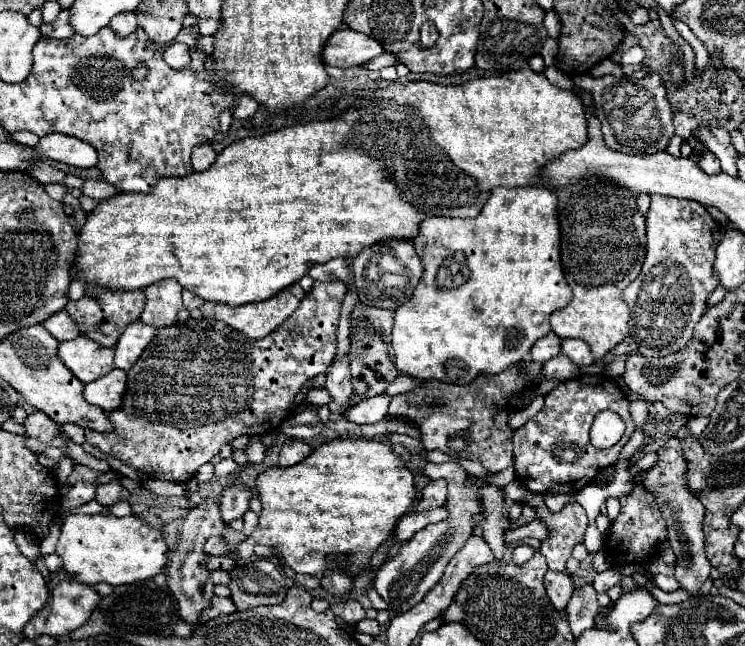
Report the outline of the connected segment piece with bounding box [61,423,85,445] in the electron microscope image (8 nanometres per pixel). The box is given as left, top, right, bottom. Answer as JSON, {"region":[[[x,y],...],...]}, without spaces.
{"region":[[[65,423],[65,425],[61,425],[61,431],[63,433],[67,433],[75,443],[85,443],[85,435],[83,435],[83,429],[79,427],[79,425],[71,425],[71,423]]]}

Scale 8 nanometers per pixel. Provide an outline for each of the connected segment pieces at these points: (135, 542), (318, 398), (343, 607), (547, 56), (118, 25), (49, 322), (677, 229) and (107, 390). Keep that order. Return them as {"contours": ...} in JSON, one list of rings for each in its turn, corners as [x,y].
{"contours":[[[[69,515],[61,527],[55,553],[63,559],[63,571],[87,585],[101,581],[109,585],[125,585],[151,579],[161,573],[169,561],[163,533],[133,515]]],[[[321,387],[321,389],[311,389],[311,391],[307,393],[307,401],[313,403],[313,405],[325,405],[325,403],[329,403],[329,391],[327,391],[325,387]]],[[[339,601],[331,605],[331,611],[345,623],[359,623],[365,619],[365,609],[359,601]]],[[[547,39],[541,51],[541,57],[545,61],[545,65],[553,65],[555,63],[555,55],[557,55],[557,39]]],[[[123,13],[123,15],[115,15],[115,19],[111,19],[109,27],[115,31],[115,35],[119,37],[127,37],[137,29],[137,19],[133,13]]],[[[57,311],[55,315],[47,317],[43,321],[43,327],[57,339],[57,341],[69,341],[79,335],[77,323],[69,317],[67,311]]],[[[651,195],[647,221],[647,255],[637,279],[623,291],[629,305],[629,335],[641,355],[671,355],[693,337],[693,327],[705,313],[705,301],[717,287],[713,273],[715,247],[723,227],[713,221],[705,205],[687,199]]],[[[113,369],[107,375],[99,377],[97,381],[91,381],[85,385],[85,391],[83,391],[85,401],[101,407],[103,411],[113,411],[121,405],[125,383],[127,383],[127,373],[121,369]]]]}

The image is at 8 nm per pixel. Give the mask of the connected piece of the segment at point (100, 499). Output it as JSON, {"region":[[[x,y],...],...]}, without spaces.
{"region":[[[113,479],[113,481],[97,487],[95,501],[103,507],[109,507],[109,505],[115,505],[117,501],[123,501],[123,499],[129,499],[129,497],[131,497],[131,493],[117,479]]]}

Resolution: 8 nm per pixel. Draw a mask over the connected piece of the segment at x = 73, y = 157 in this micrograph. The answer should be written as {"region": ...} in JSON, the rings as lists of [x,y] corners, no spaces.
{"region":[[[49,133],[41,137],[37,151],[53,161],[61,161],[73,167],[95,167],[97,165],[97,153],[89,143],[79,141],[71,135],[63,135],[63,133]]]}

